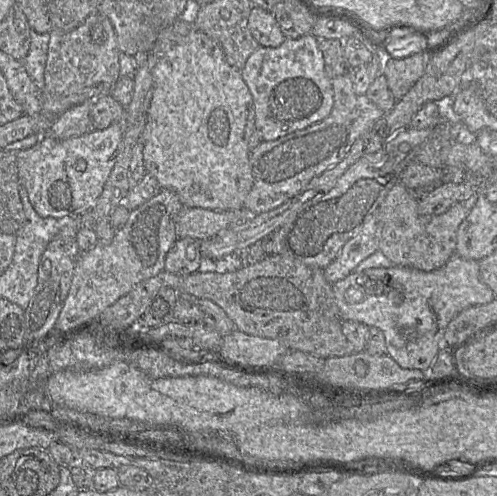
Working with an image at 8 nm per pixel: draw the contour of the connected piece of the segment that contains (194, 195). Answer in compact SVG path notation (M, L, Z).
M191 3L186 14L163 29L150 51L157 56L157 63L151 71L153 78L152 98L147 111L146 124L141 135L141 142L144 145L144 166L146 173L155 176L162 189L170 189L177 194L184 207L204 208L214 211L241 209L244 208L244 200L253 186L253 175L250 165L251 151L248 147L249 138L256 129L253 97L242 78L241 70L238 70L227 62L219 42L193 26L196 20L196 7L198 5Z

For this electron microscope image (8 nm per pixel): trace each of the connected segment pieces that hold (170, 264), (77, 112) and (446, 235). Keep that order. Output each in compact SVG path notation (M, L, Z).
M190 237L178 238L166 255L164 270L178 275L198 271L202 258L201 241Z
M85 101L61 113L50 128L49 134L57 139L68 139L93 129L90 118L91 104L92 101Z
M398 181L388 192L377 209L379 249L394 266L410 267L424 272L431 272L443 267L455 254L457 231L463 220L469 215L477 201L477 193L470 198L454 204L445 213L438 216L421 216L415 191L410 191Z

